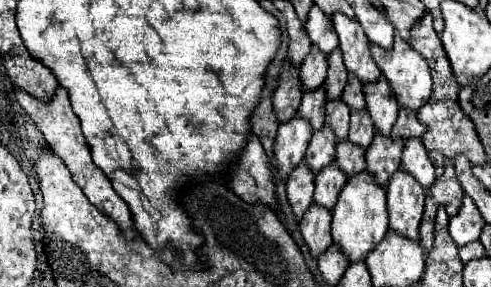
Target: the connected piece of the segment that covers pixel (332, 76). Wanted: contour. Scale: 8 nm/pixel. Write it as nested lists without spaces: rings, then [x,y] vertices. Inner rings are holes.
[[[336,48],[328,56],[328,64],[330,64],[330,68],[328,68],[328,76],[326,76],[324,88],[326,88],[328,100],[336,100],[336,98],[342,96],[342,88],[346,86],[346,78],[348,78],[348,72],[346,72],[340,48]]]

